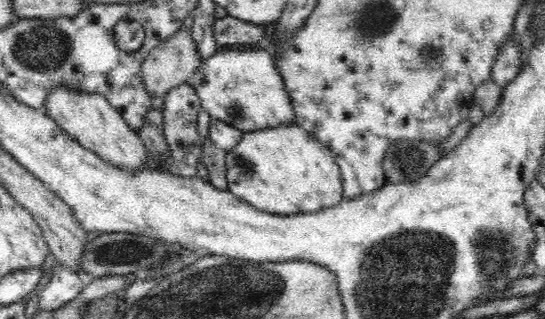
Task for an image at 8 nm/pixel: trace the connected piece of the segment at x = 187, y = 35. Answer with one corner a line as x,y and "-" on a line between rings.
183,26
175,35
168,37
167,41
160,43
156,49
148,53
148,57
141,65
142,84
151,98
152,96
165,98
174,87
190,82
201,62
196,42
192,40
192,29

